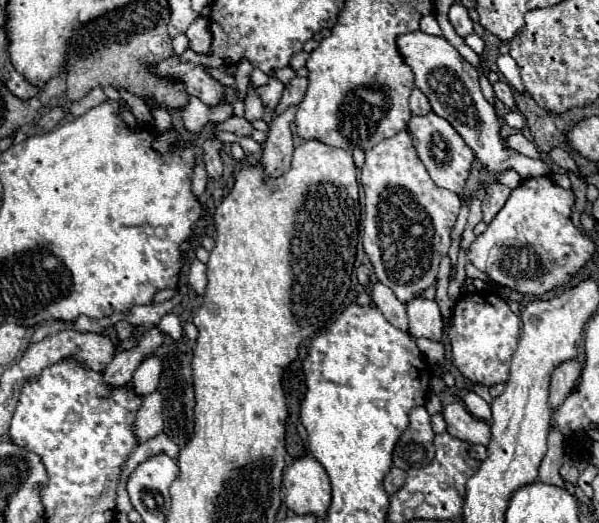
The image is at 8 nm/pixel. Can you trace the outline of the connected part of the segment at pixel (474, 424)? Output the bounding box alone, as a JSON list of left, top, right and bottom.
[443,404,489,444]

